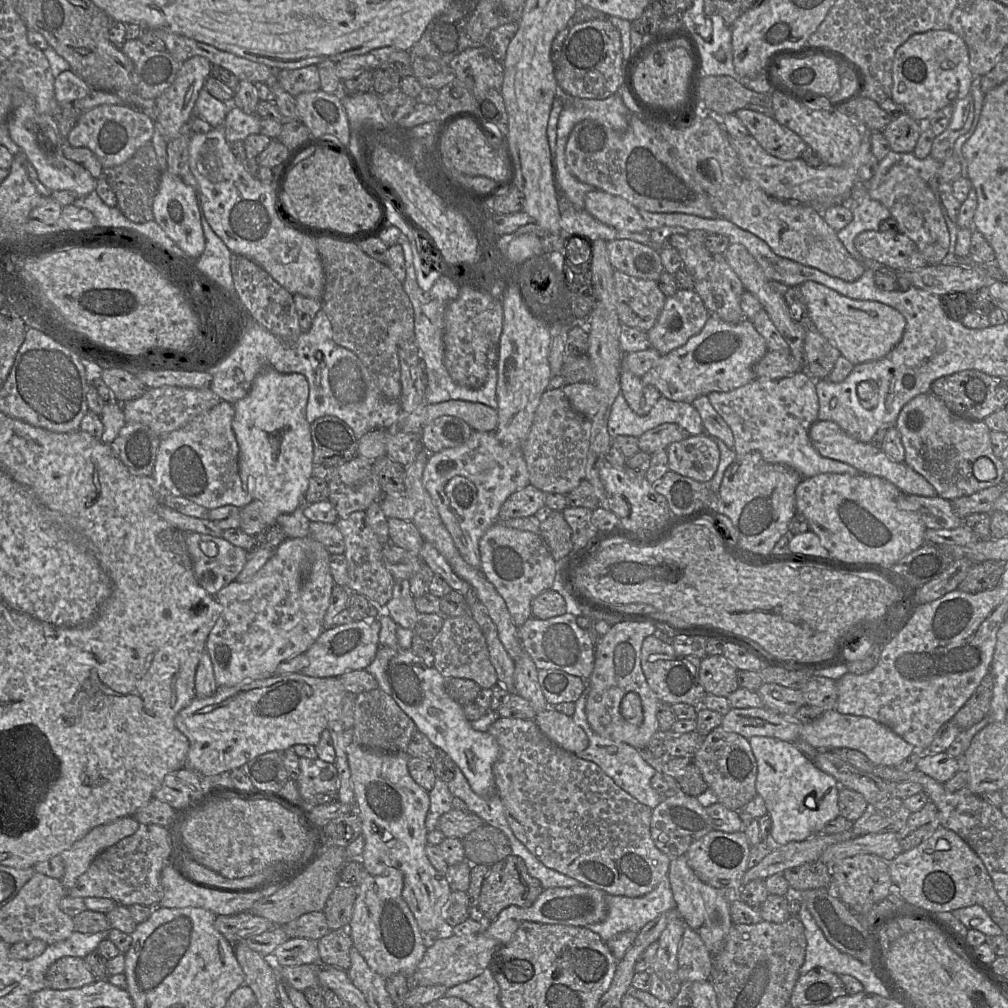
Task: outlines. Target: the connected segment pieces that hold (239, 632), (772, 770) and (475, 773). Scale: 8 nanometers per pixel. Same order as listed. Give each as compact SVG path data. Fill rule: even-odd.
M311 535L287 538L273 556L248 581L233 581L214 596L222 606L222 613L206 641L214 676L219 686L235 686L275 675L279 663L305 653L324 629L324 616L335 585L330 571L330 553Z
M753 736L749 739L757 763L756 793L761 796L772 819L772 838L779 844L803 841L820 834L823 827L840 815L838 798L840 786L837 780L819 770L793 743L771 737Z
M411 649L397 651L387 664L386 678L390 695L398 706L435 747L450 756L464 774L471 789L481 797L494 794L492 767L499 756L499 746L488 731L480 732L472 728L464 715L463 706L447 693L445 678L434 667L427 667Z

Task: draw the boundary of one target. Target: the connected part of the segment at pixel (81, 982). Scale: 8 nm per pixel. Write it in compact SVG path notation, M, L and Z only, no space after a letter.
M74 956L54 962L48 968L45 980L46 988L56 990L78 989L97 981L84 959Z

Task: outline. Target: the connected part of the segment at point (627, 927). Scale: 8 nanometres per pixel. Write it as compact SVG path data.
M666 875L649 893L640 897L606 895L607 915L599 923L586 926L605 942L627 931L640 932L649 922L676 909L670 881Z

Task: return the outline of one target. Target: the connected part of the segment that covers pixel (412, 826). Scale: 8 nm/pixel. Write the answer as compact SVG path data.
M352 742L347 748L347 758L356 811L362 821L362 835L365 839L362 853L365 871L372 876L378 876L388 868L400 870L403 874L402 898L413 913L423 935L432 940L438 939L437 933L440 933L440 927L445 922L444 911L452 891L444 874L433 867L425 853L428 833L425 819L430 807L429 792L419 786L409 774L410 756L406 752L382 752Z

